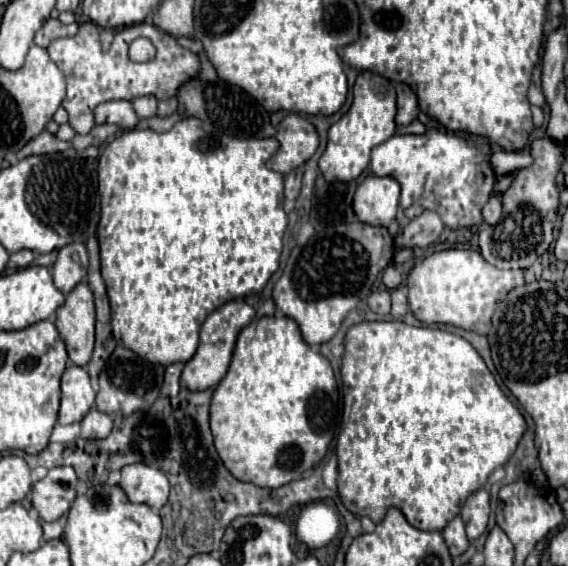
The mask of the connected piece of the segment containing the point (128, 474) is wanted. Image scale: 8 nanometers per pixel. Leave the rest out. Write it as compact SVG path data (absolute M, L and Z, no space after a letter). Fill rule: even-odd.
M145 463L125 465L121 469L121 483L129 501L145 503L153 509L161 509L169 499L169 481L167 477Z

